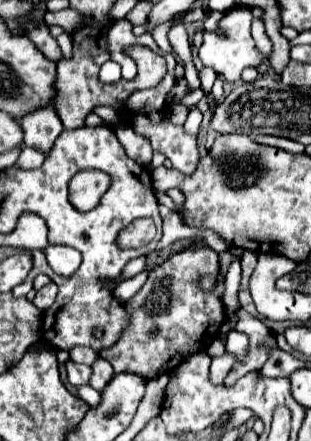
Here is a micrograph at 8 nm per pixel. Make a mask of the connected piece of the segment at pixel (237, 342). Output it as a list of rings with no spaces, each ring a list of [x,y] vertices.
[[[232,329],[228,333],[228,343],[226,343],[226,351],[234,353],[238,357],[238,361],[242,361],[246,357],[246,351],[248,351],[248,337],[246,333],[240,333],[236,329]]]

